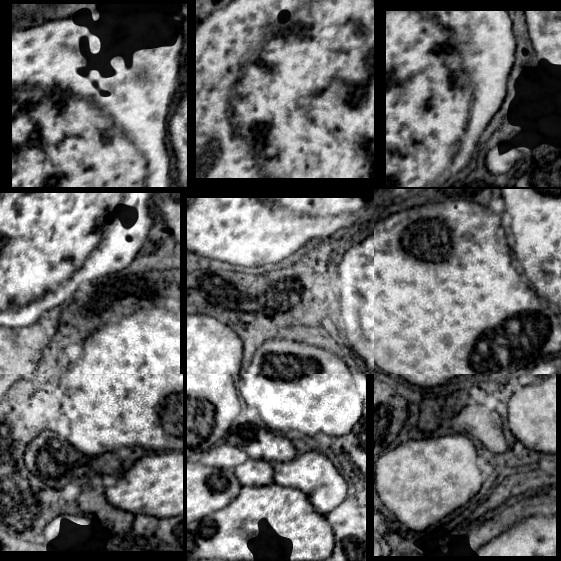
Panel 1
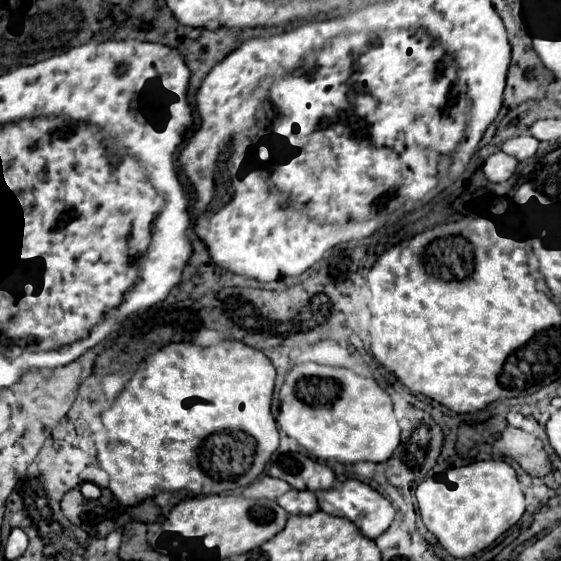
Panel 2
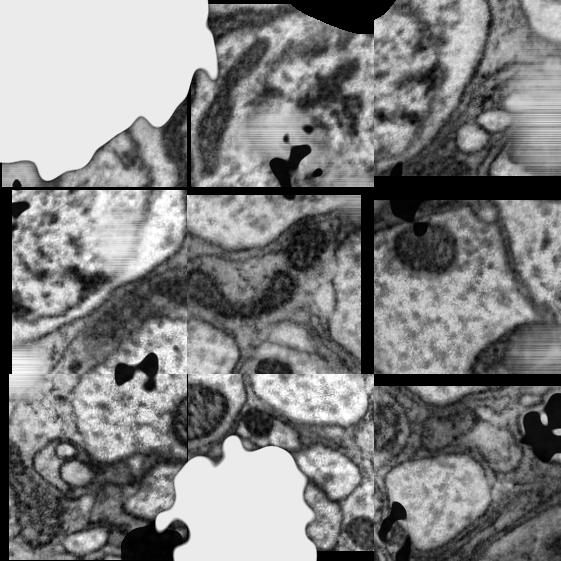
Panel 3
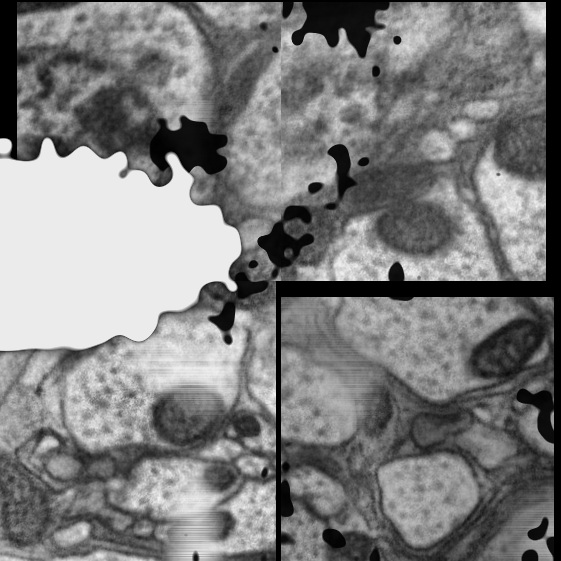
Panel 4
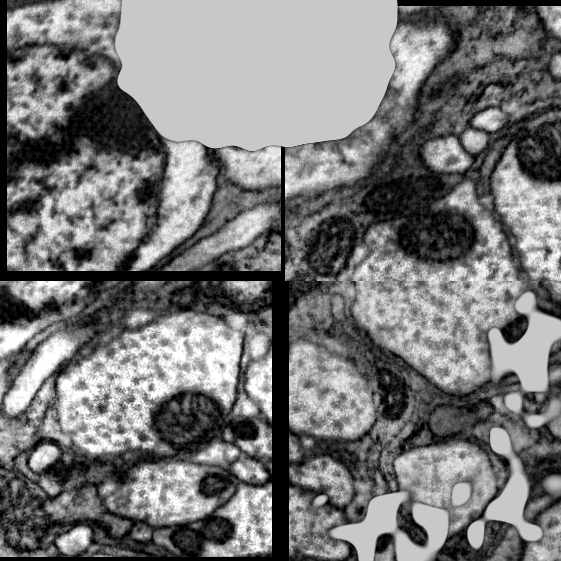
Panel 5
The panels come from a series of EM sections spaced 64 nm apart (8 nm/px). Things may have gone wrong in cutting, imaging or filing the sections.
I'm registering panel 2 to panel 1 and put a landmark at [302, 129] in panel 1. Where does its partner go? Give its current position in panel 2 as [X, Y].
[311, 167]

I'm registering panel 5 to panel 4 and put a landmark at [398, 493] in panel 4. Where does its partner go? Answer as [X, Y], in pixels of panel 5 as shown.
[416, 484]

